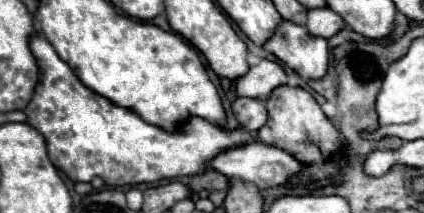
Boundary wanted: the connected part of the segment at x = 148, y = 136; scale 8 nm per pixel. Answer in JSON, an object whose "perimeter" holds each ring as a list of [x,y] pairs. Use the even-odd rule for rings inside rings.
{"perimeter":[[[34,34],[30,36],[30,50],[36,58],[38,64],[38,84],[34,90],[34,96],[30,104],[26,106],[26,116],[28,124],[34,126],[46,140],[48,156],[56,168],[60,168],[72,182],[90,182],[94,176],[100,176],[108,186],[132,186],[132,184],[142,184],[142,182],[158,182],[158,180],[168,180],[168,178],[178,178],[178,176],[188,176],[200,172],[218,152],[224,152],[228,148],[252,142],[254,138],[242,130],[232,130],[224,132],[220,126],[214,126],[202,118],[190,118],[186,124],[178,128],[178,132],[166,132],[158,126],[152,126],[144,122],[136,112],[112,104],[108,98],[92,92],[86,88],[76,74],[70,70],[70,66],[60,60],[52,44],[42,36]]]}

